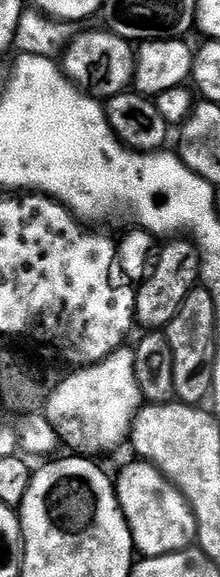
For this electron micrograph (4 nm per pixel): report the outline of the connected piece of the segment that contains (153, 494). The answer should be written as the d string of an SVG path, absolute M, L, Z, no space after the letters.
M139 458L133 461L114 476L116 497L130 526L133 549L141 557L147 558L174 554L193 547L197 543L196 519L188 499L155 466Z

